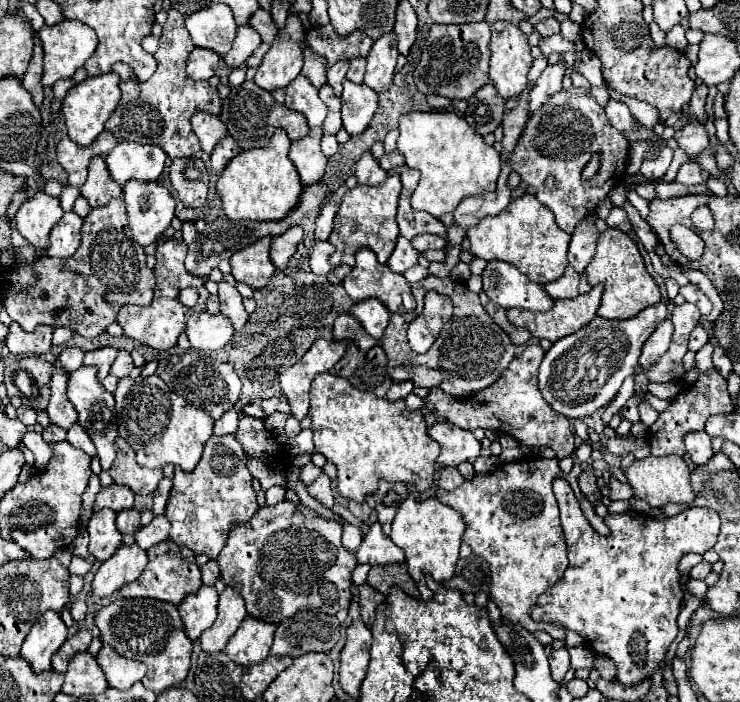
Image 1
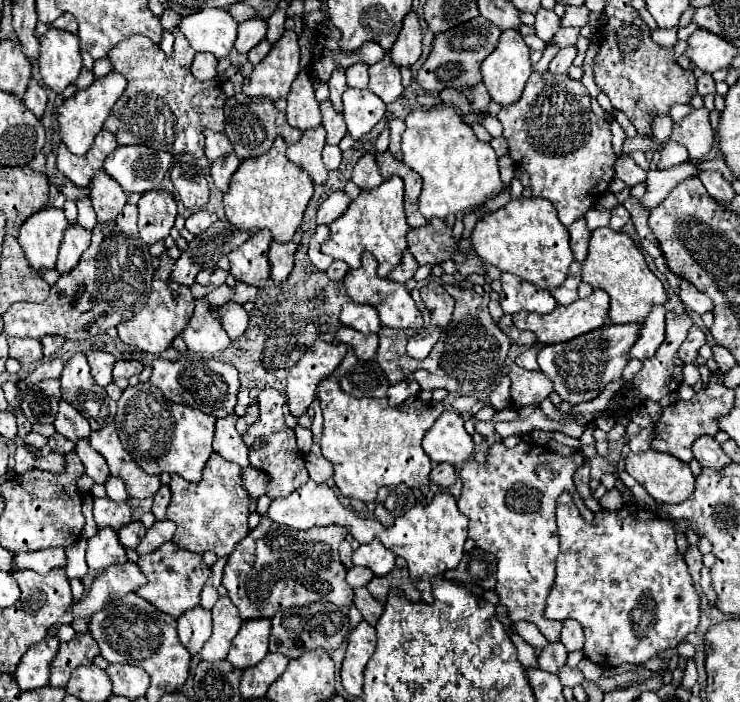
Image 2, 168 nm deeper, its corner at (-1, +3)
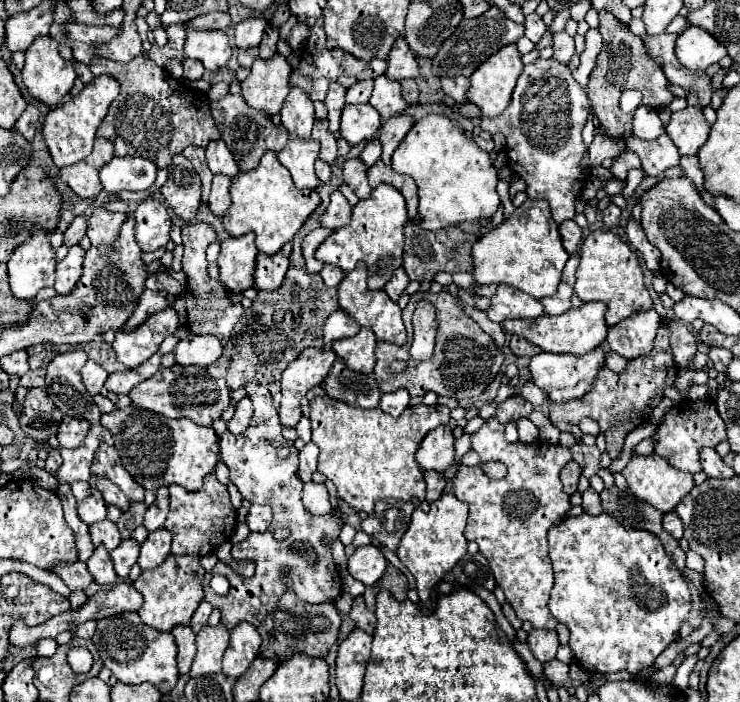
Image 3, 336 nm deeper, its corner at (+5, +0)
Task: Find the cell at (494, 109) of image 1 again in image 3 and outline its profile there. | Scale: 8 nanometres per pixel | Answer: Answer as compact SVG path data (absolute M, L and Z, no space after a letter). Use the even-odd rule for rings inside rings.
M442 77L442 91L456 99L458 103L466 103L466 91L470 81L466 77Z

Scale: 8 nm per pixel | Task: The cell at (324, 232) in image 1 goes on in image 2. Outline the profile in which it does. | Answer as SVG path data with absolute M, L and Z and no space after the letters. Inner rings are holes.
M342 190L330 194L328 200L324 200L324 204L316 212L316 224L332 224L348 208L348 204L350 198Z

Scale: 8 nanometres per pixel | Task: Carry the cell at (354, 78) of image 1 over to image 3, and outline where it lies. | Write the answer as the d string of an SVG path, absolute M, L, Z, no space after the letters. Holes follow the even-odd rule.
M362 81L362 83L356 83L356 87L348 89L346 103L352 103L352 105L358 105L358 103L368 103L368 99L370 99L370 95L372 95L372 89L374 89L374 83L372 83L372 81Z

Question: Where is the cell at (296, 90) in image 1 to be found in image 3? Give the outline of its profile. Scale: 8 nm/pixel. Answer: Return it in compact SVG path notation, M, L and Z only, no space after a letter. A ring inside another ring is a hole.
M298 87L290 89L284 101L284 107L280 111L280 117L282 117L284 129L292 137L310 139L310 131L314 125L314 105L302 89Z

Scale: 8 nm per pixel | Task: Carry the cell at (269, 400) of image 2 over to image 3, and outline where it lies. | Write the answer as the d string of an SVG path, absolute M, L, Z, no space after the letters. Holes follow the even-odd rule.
M250 381L246 383L246 393L254 403L254 415L250 419L250 425L244 433L232 435L226 431L220 437L220 461L230 469L230 481L240 491L242 499L248 503L258 505L270 505L274 519L268 531L264 533L250 533L242 543L232 547L232 559L252 559L256 561L256 575L246 579L234 573L234 569L218 561L210 575L204 577L204 593L206 601L222 613L222 623L228 631L232 631L238 623L248 621L254 627L258 627L264 617L274 611L276 601L284 591L296 591L296 595L308 603L334 603L336 597L342 591L340 575L332 559L332 541L338 539L340 533L340 521L332 515L310 515L302 505L302 481L298 477L298 451L292 441L286 441L282 437L282 425L278 419L278 411L272 405L270 393L258 383ZM274 441L286 445L290 449L288 459L280 461L276 457ZM288 527L292 531L290 539L276 541L272 537L274 529ZM282 567L290 567L292 575L282 575ZM214 575L224 575L230 581L230 593L228 595L216 595L210 587L210 579Z

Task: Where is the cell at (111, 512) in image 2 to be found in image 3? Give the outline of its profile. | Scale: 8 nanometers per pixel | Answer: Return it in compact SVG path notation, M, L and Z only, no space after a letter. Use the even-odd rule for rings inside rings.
M108 519L98 521L98 523L90 525L88 529L90 529L90 541L92 541L94 547L104 545L106 551L114 551L114 547L118 547L118 543L122 541L116 523L112 523Z

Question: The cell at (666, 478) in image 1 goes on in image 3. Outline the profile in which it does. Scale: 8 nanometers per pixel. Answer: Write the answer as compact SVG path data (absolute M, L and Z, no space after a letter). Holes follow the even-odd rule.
M632 455L632 459L628 461L628 465L624 467L622 475L626 477L626 483L630 487L630 491L648 501L650 505L654 505L658 511L668 513L674 511L674 507L690 493L690 489L694 487L694 479L690 473L674 469L672 465L668 465L666 459L662 459L660 455Z

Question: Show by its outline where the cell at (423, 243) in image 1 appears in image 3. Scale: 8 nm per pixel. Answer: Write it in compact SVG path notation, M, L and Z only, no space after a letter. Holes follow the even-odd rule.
M410 221L404 227L406 245L404 245L404 271L412 281L434 281L434 275L440 271L446 273L458 273L458 271L472 271L472 245L478 241L476 235L464 233L458 227L446 227L440 231L424 231L420 225Z

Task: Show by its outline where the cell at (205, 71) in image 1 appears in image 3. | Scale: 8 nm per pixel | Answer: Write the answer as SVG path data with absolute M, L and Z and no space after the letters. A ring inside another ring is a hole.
M186 59L186 61L182 63L182 67L184 67L184 79L188 79L188 81L196 81L196 79L200 79L202 73L204 73L202 63L198 63L196 59Z

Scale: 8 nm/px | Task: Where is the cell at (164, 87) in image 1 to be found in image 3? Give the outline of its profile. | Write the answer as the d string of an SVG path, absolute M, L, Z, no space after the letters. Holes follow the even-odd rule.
M94 55L92 61L90 61L90 71L94 75L104 75L104 73L112 75L120 83L120 95L112 101L110 111L104 117L104 123L96 131L96 137L106 137L114 143L118 157L138 155L138 157L154 161L158 169L164 169L164 167L170 165L174 153L182 153L188 145L196 145L196 147L206 149L210 141L220 139L220 131L218 131L218 127L216 127L216 123L210 115L208 97L202 91L192 91L186 83L172 79L168 75L168 71L158 67L146 55L138 55L130 63L114 63L110 59L102 59L102 57Z

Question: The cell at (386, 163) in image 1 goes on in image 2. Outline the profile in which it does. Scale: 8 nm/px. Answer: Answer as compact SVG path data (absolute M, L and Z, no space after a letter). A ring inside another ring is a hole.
M396 118L390 122L390 148L388 148L388 152L392 152L392 155L399 161L403 159L400 144L401 134L404 132L405 128L405 123L401 119Z

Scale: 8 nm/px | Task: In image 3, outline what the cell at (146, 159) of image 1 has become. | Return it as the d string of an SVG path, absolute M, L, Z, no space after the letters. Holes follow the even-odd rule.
M114 157L100 171L104 191L144 191L156 181L156 165L142 157Z

